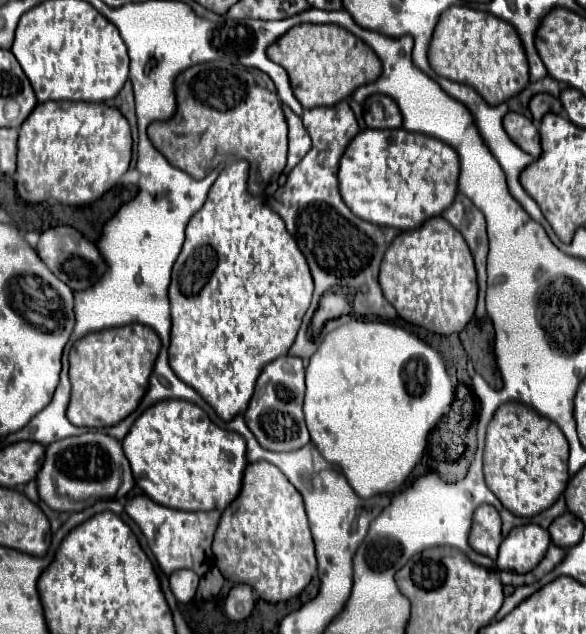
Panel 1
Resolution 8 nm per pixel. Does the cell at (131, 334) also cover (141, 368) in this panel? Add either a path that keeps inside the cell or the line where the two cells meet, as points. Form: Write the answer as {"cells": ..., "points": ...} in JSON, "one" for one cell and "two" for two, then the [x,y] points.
{"cells":"one","points":[[135,355]]}

